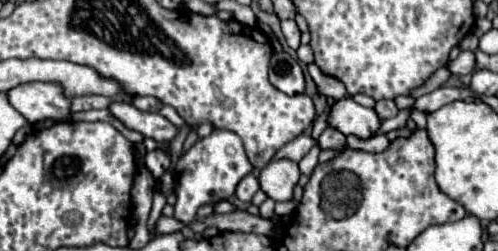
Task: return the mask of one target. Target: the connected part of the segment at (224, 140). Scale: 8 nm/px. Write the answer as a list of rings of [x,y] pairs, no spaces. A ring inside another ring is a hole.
[[[213,130],[209,136],[199,138],[185,154],[179,156],[175,170],[177,170],[177,180],[179,180],[179,186],[175,190],[177,194],[175,218],[181,222],[191,222],[199,206],[229,200],[235,194],[239,180],[251,174],[255,168],[249,162],[243,142],[235,132]]]

